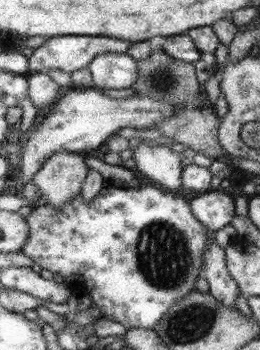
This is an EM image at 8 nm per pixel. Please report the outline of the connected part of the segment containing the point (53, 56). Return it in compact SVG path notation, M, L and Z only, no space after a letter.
M58 36L33 51L28 59L28 72L34 74L47 69L61 69L70 74L72 71L89 67L99 55L127 54L131 45L131 41L115 37Z

